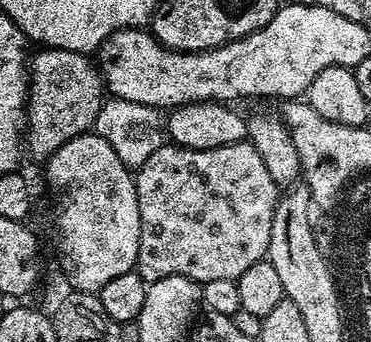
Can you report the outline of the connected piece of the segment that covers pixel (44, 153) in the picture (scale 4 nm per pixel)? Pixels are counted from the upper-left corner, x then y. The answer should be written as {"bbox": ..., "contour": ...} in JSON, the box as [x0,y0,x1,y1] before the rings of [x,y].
{"bbox":[26,47,104,162],"contour":[[[44,47],[29,62],[26,93],[26,151],[41,162],[46,161],[67,140],[86,133],[102,108],[104,82],[96,65],[73,50]]]}

